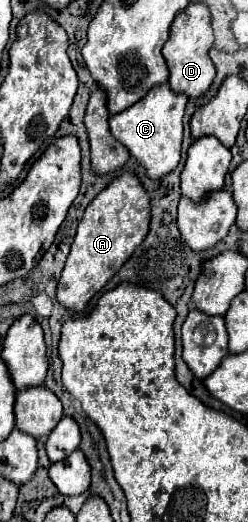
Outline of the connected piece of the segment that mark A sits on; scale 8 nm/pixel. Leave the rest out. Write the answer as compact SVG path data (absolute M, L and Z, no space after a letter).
M133 171L115 177L97 197L87 205L83 219L77 225L77 235L71 253L61 273L57 299L71 311L83 311L91 297L95 297L105 283L123 267L133 251L143 243L151 223L149 193Z

